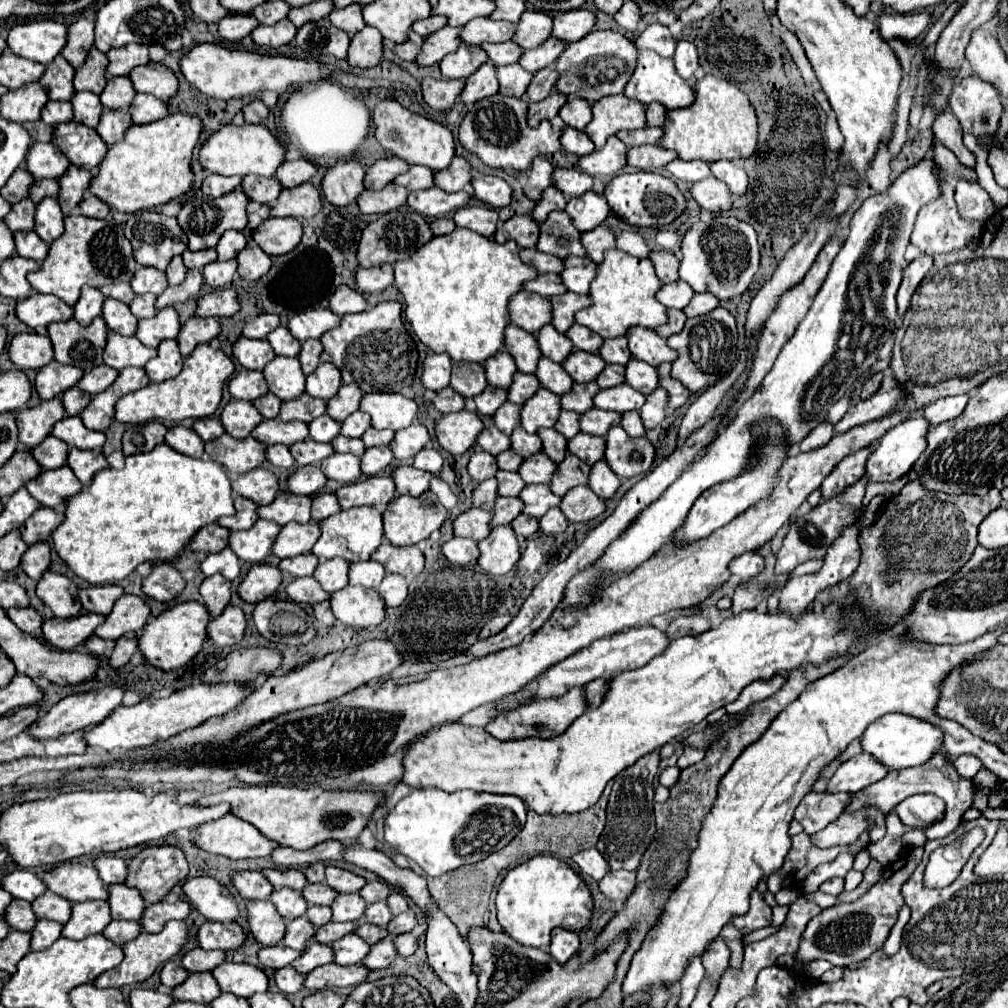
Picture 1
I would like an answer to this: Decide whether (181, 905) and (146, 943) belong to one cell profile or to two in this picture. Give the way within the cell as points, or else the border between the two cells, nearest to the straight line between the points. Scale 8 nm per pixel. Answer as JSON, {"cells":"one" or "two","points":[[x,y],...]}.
{"cells":"two","points":[[142,931],[148,933],[157,933],[164,928],[164,925],[168,923],[169,920],[185,921]]}

